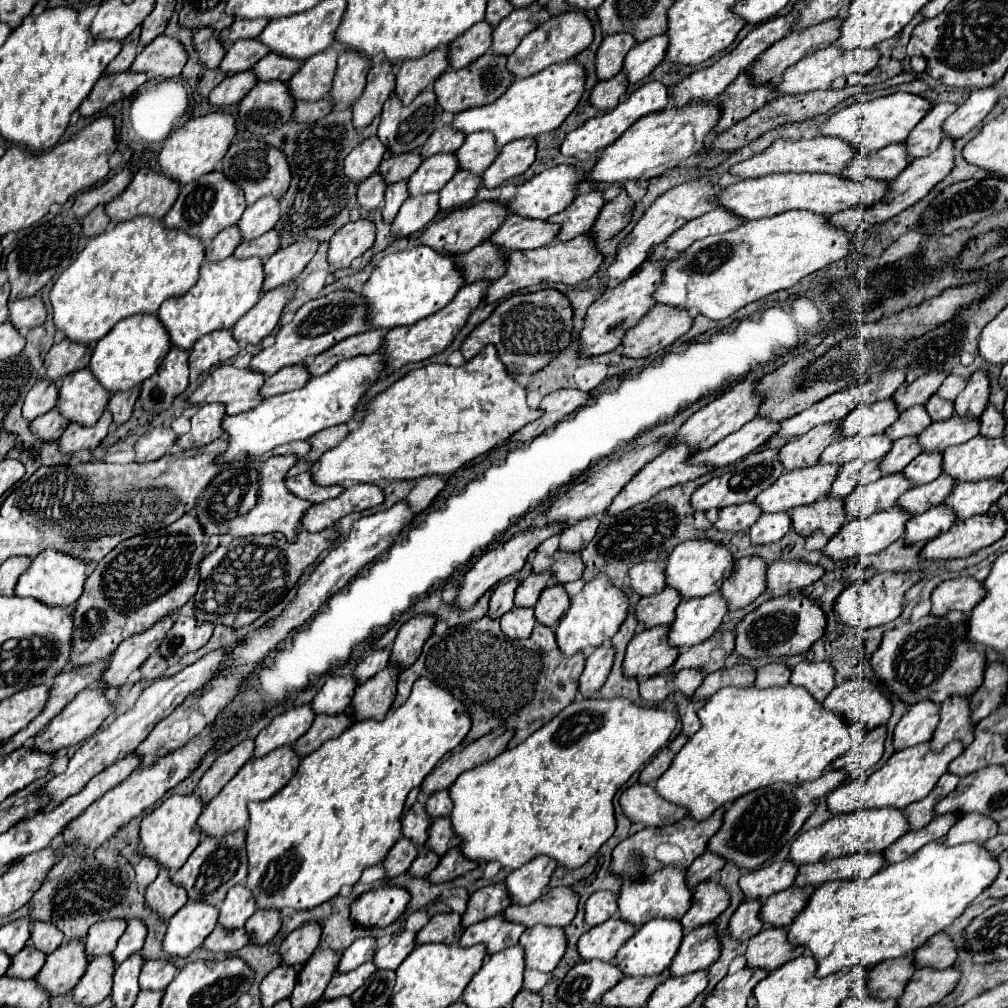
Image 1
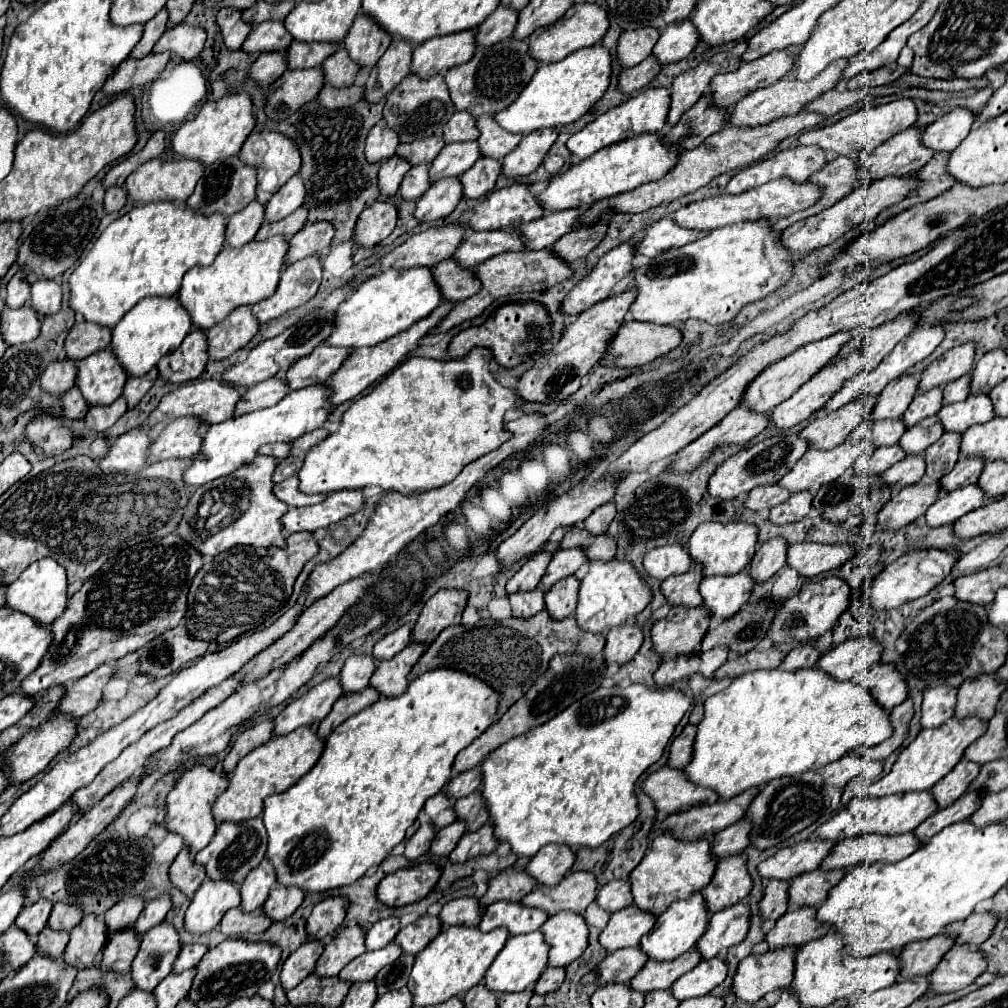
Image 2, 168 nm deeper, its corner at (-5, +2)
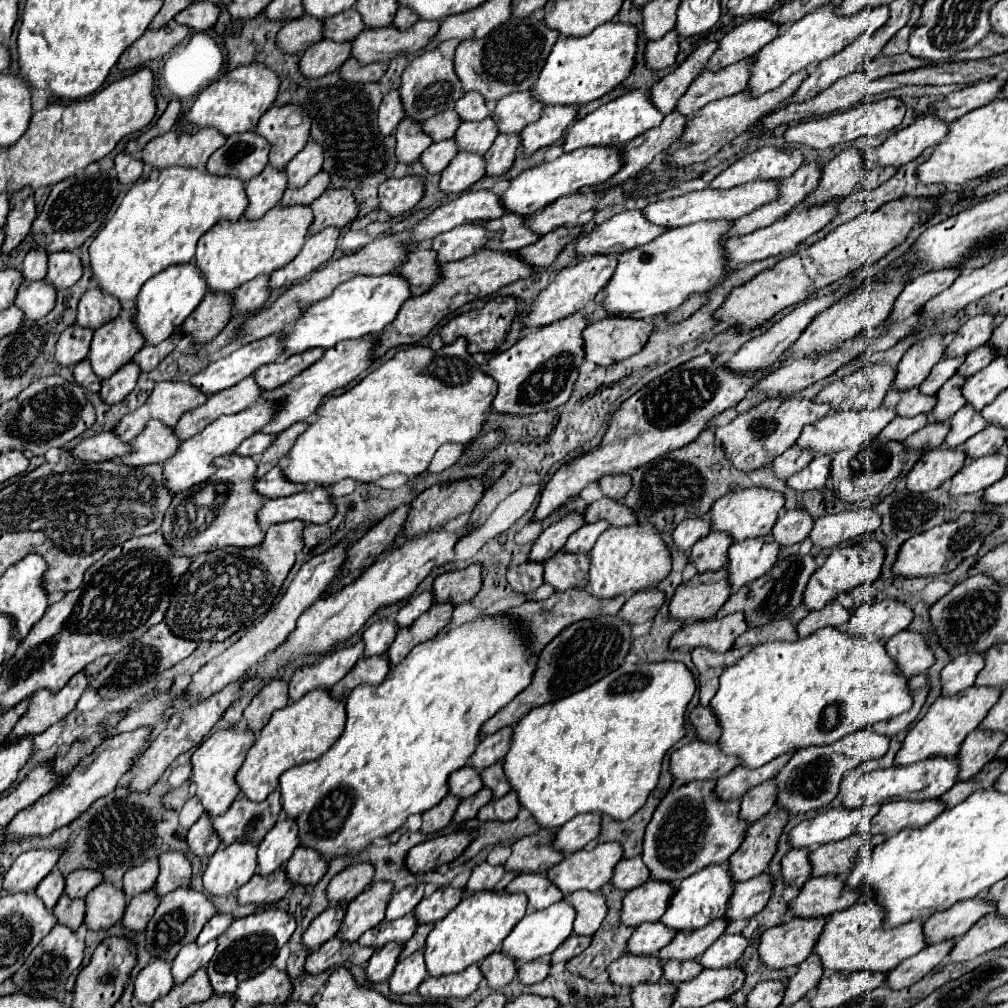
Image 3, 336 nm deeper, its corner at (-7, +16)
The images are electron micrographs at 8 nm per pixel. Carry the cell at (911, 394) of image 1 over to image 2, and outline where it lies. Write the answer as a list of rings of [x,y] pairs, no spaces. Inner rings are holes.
[[[960,344],[948,352],[944,352],[940,358],[936,358],[922,374],[920,380],[920,392],[930,390],[932,386],[940,386],[940,384],[948,384],[960,376],[964,376],[966,372],[972,370],[974,364],[974,352],[976,346],[970,344]]]

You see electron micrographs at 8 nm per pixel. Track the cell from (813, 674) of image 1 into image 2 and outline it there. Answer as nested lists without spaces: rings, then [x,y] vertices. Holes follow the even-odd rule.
[[[868,634],[848,638],[846,642],[826,652],[824,658],[818,660],[818,668],[826,670],[838,680],[850,680],[858,672],[864,672],[872,668],[876,662],[880,662],[882,650],[882,642],[874,640]]]

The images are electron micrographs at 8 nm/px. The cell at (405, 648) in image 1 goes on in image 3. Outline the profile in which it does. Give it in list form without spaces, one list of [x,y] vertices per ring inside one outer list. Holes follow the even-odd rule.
[[[472,564],[464,570],[452,570],[446,574],[440,574],[434,580],[434,602],[450,602],[452,606],[460,606],[470,602],[480,586],[482,586],[482,578],[480,578],[482,568],[478,564]]]

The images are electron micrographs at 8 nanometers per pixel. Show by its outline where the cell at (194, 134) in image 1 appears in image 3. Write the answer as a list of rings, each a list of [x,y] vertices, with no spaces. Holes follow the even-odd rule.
[[[248,64],[234,68],[198,94],[186,120],[198,128],[216,128],[224,136],[254,130],[260,116],[272,106],[278,94],[278,86],[280,86],[278,76],[262,64]]]

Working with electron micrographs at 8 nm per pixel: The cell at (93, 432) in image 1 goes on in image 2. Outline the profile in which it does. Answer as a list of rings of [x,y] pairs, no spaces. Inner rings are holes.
[[[124,396],[116,398],[116,402],[108,404],[108,406],[92,406],[86,414],[86,426],[98,432],[108,430],[112,424],[116,424],[116,420],[126,412],[126,402]]]

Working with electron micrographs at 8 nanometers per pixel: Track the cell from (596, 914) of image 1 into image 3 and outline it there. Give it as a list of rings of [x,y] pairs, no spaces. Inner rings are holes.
[[[630,858],[630,860],[620,860],[614,868],[614,876],[610,880],[610,884],[616,890],[632,890],[638,888],[642,882],[646,882],[650,878],[648,868],[642,864],[640,858]]]

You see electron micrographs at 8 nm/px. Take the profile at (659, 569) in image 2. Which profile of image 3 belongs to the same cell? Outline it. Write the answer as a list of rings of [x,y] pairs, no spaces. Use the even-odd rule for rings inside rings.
[[[688,518],[682,524],[676,526],[676,530],[672,532],[672,542],[678,550],[688,552],[698,540],[702,540],[702,536],[710,534],[710,524],[706,524],[706,518]]]

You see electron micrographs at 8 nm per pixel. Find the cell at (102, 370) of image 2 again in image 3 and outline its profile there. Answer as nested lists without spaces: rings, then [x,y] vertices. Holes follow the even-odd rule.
[[[128,304],[122,308],[118,318],[94,332],[88,360],[100,380],[110,378],[114,372],[126,366],[132,356],[144,346],[142,336],[138,336],[138,330],[130,320],[132,314],[134,306]]]

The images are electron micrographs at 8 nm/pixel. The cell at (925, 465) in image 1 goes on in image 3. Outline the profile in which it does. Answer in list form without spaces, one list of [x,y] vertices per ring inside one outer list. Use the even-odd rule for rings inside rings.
[[[968,404],[960,408],[952,418],[950,418],[950,432],[944,440],[944,448],[958,448],[964,444],[970,436],[978,434],[980,430],[986,428],[986,422],[980,418],[980,412],[970,408]]]

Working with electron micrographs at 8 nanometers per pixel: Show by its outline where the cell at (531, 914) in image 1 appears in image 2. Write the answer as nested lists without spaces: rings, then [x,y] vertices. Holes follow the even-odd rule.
[[[572,872],[566,874],[556,886],[550,886],[548,894],[542,890],[548,890],[548,886],[538,886],[530,894],[524,896],[524,906],[544,908],[550,916],[554,916],[560,910],[572,910],[576,914],[582,914],[590,902],[594,902],[598,892],[598,882],[592,878],[592,872]]]

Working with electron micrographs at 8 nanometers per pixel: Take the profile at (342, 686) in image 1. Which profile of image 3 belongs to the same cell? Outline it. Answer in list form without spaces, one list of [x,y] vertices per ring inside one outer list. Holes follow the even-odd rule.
[[[384,620],[384,622],[374,622],[370,624],[364,634],[364,656],[380,656],[388,650],[388,646],[394,642],[396,638],[396,628],[392,620]]]

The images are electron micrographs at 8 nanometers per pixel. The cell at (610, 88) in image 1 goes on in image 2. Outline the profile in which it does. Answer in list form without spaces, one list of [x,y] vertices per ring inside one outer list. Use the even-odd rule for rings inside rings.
[[[650,56],[650,58],[646,58],[644,62],[640,62],[640,64],[632,66],[632,68],[626,68],[626,70],[622,72],[622,76],[620,76],[618,88],[620,88],[620,92],[624,92],[624,94],[638,92],[638,90],[650,86],[650,82],[658,76],[660,70],[662,70],[662,64],[656,62],[654,56]]]

